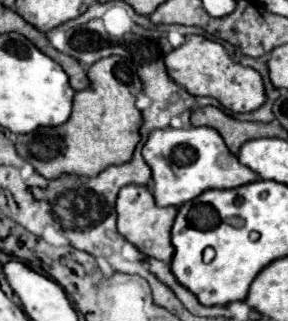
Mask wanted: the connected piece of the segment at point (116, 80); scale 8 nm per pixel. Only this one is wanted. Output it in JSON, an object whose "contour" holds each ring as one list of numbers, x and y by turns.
{"contour":[[118,55,96,61,88,69,90,87,74,95,74,109,66,123,58,127,40,127,36,133,18,135,18,155,34,165,34,169,46,177,56,179,64,173,76,173,82,177,96,177,110,165,128,163,140,143,142,111,136,107,138,95,142,95,142,83,136,71]]}

